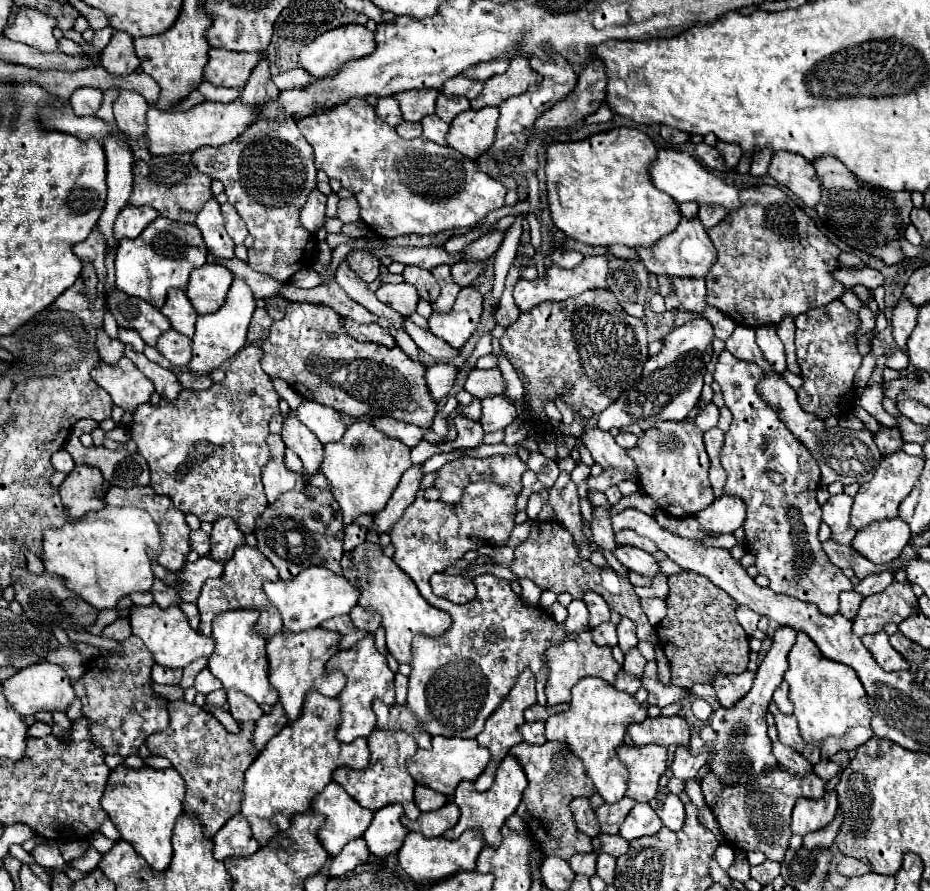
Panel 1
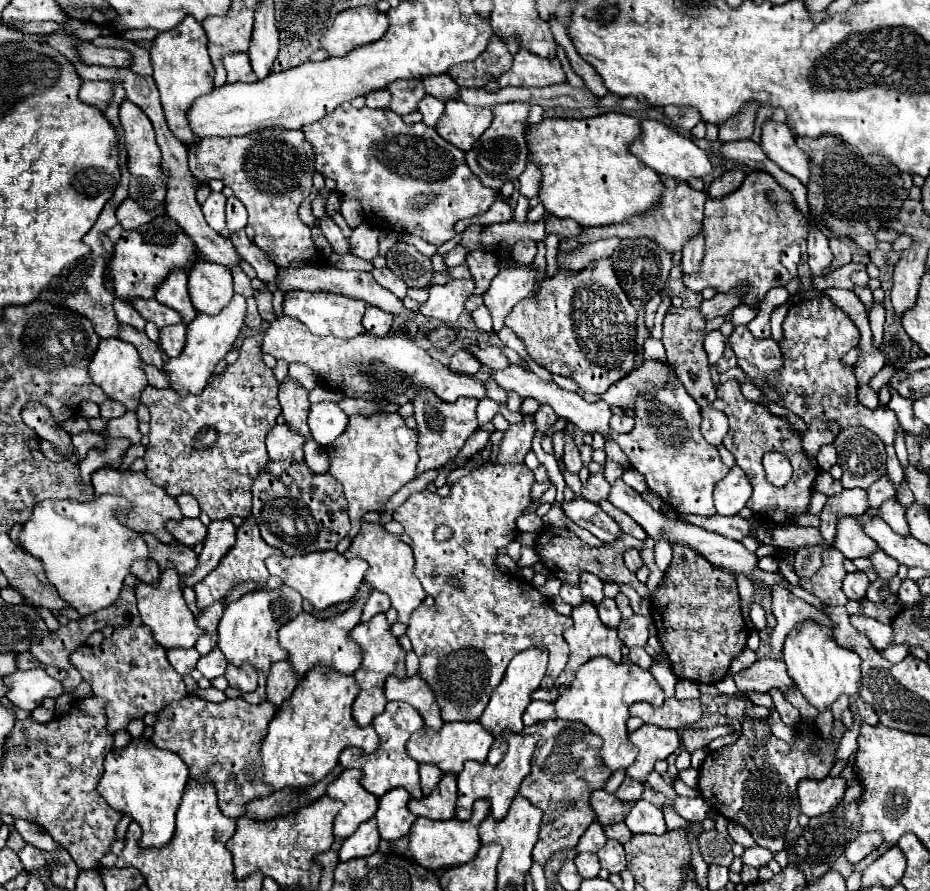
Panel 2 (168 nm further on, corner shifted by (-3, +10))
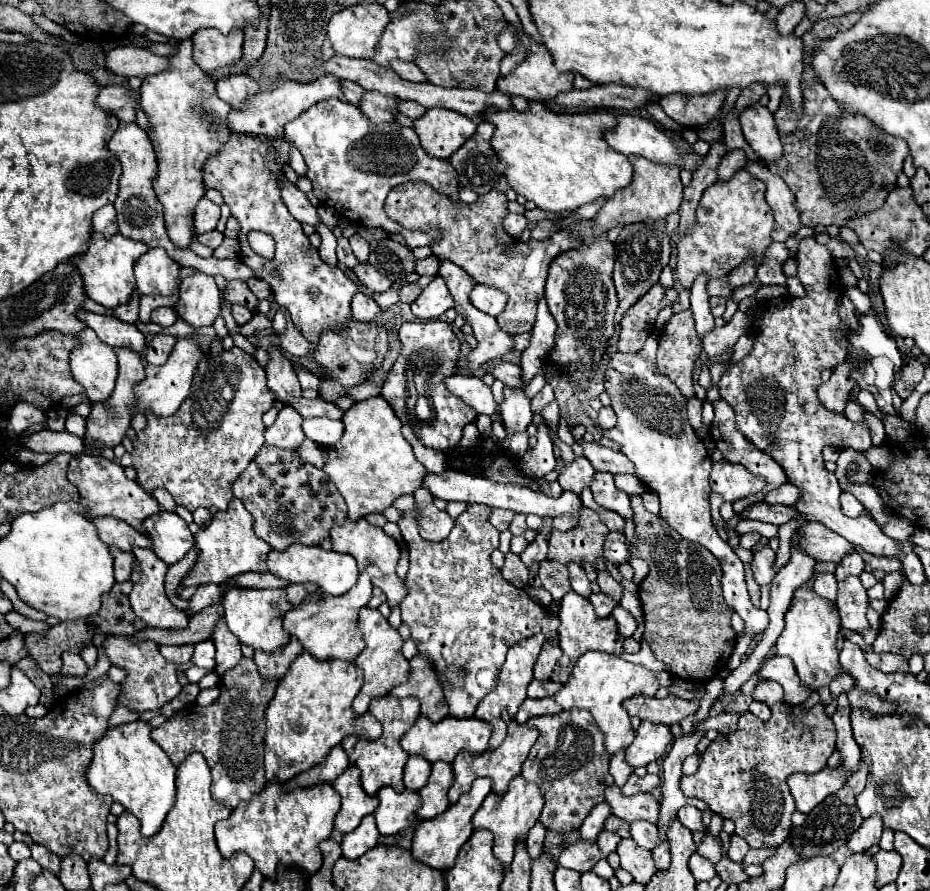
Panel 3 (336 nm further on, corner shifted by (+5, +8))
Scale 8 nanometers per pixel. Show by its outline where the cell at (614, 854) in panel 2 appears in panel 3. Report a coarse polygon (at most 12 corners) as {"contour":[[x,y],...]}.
{"contour":[[602,830],[598,846],[604,858],[616,852],[620,836]]}

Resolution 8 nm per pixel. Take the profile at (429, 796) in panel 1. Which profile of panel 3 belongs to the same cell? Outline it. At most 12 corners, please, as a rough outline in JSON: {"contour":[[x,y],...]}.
{"contour":[[410,756],[404,766],[404,784],[418,792],[430,776],[430,762]]}

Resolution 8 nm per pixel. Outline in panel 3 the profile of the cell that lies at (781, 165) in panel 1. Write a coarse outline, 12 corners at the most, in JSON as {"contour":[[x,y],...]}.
{"contour":[[756,104],[742,110],[746,142],[766,164],[782,156],[774,116]]}

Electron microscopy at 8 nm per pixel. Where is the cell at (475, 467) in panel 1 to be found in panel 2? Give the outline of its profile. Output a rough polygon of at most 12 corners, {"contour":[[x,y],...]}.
{"contour":[[532,416],[512,424],[498,444],[498,464],[520,464],[534,438]]}

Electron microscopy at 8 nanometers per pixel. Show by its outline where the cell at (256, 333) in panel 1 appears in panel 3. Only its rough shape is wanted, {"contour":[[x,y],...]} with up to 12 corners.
{"contour":[[232,304],[232,316],[238,324],[250,322],[252,312]]}

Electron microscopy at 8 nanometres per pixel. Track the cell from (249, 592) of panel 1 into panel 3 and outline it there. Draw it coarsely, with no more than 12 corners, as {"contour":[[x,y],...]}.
{"contour":[[240,500],[194,534],[182,586],[266,572],[270,546]]}

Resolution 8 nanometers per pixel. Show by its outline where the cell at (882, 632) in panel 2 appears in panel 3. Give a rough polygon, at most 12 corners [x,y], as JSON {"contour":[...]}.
{"contour":[[858,576],[838,582],[842,628],[860,632],[868,596]]}

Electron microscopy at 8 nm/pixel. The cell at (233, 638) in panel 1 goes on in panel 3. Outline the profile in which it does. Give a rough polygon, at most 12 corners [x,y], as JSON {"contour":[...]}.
{"contour":[[228,586],[224,620],[240,644],[276,650],[290,640],[286,590]]}

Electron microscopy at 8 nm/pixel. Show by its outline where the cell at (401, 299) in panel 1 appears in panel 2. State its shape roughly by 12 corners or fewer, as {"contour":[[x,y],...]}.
{"contour":[[376,268],[376,282],[398,298],[406,298],[408,284],[388,268]]}

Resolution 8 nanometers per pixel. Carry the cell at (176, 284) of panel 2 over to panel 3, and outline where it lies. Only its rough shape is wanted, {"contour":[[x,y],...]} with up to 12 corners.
{"contour":[[162,248],[134,264],[140,294],[170,296],[180,266]]}

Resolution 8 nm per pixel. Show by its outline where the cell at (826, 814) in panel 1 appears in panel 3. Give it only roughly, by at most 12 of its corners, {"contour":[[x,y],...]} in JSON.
{"contour":[[824,768],[816,774],[786,778],[796,808],[814,810],[838,792],[848,770]]}

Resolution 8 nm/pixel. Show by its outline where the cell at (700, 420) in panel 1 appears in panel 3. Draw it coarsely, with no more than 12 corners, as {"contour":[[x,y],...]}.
{"contour":[[690,310],[660,334],[658,372],[684,398],[694,396],[692,370],[702,352]]}

